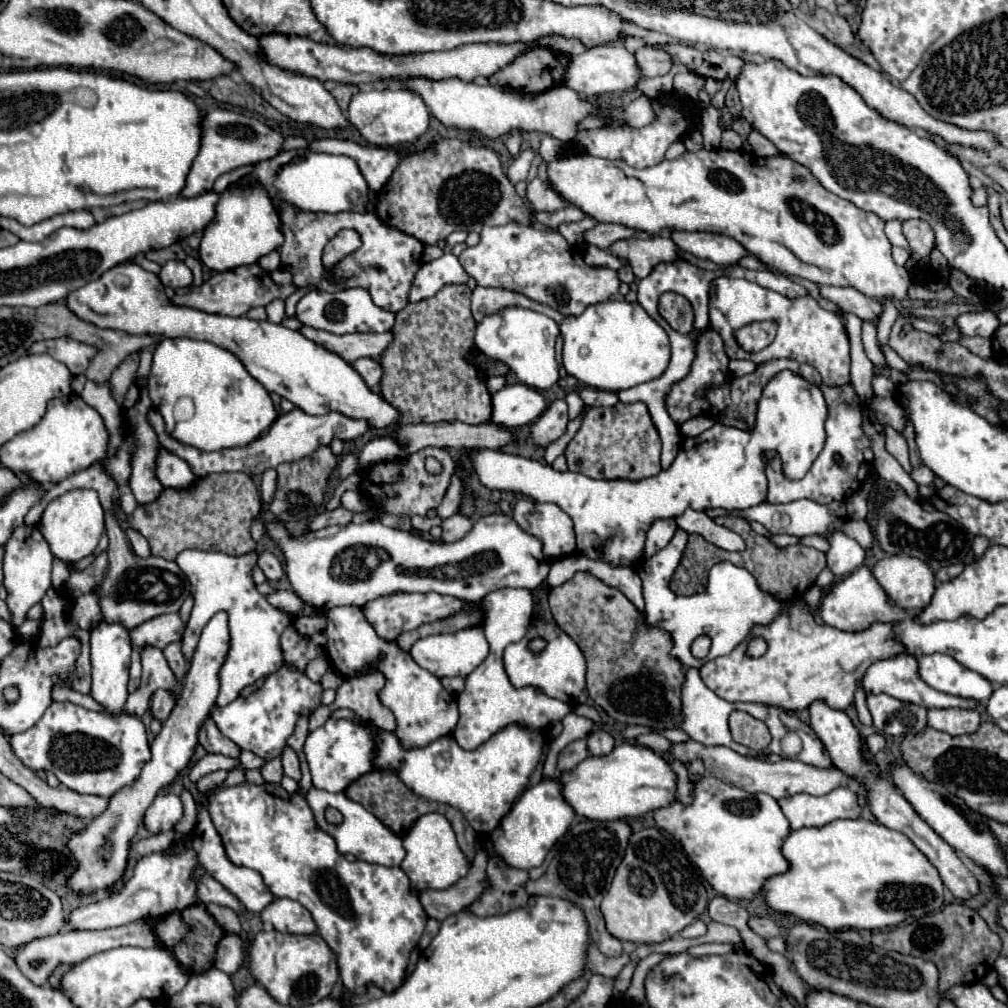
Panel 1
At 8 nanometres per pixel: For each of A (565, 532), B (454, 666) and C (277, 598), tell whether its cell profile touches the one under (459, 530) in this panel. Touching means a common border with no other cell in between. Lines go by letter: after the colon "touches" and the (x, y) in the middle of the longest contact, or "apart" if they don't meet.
A: apart
B: apart
C: apart

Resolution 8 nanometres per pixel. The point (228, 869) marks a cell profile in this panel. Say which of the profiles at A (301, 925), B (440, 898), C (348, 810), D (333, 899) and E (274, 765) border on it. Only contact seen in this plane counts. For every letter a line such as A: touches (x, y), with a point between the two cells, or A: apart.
A: touches (267, 906)
B: apart
C: apart
D: touches (231, 860)
E: apart

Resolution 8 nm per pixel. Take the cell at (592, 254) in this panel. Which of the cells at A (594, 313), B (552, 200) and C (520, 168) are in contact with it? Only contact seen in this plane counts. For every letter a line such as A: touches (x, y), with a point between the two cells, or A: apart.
A: apart
B: apart
C: apart

